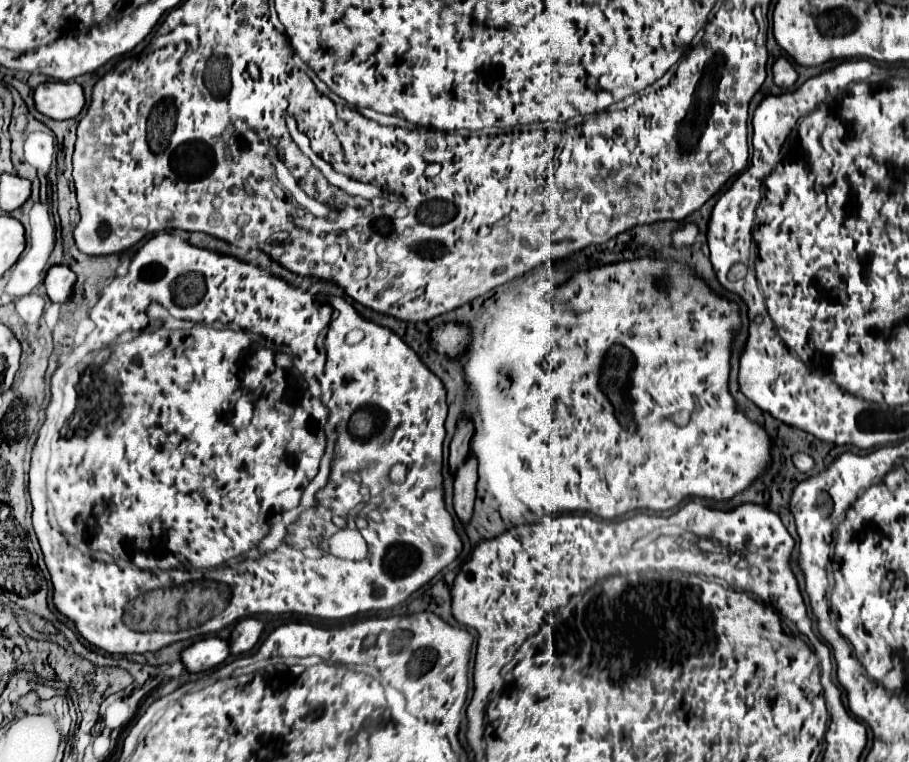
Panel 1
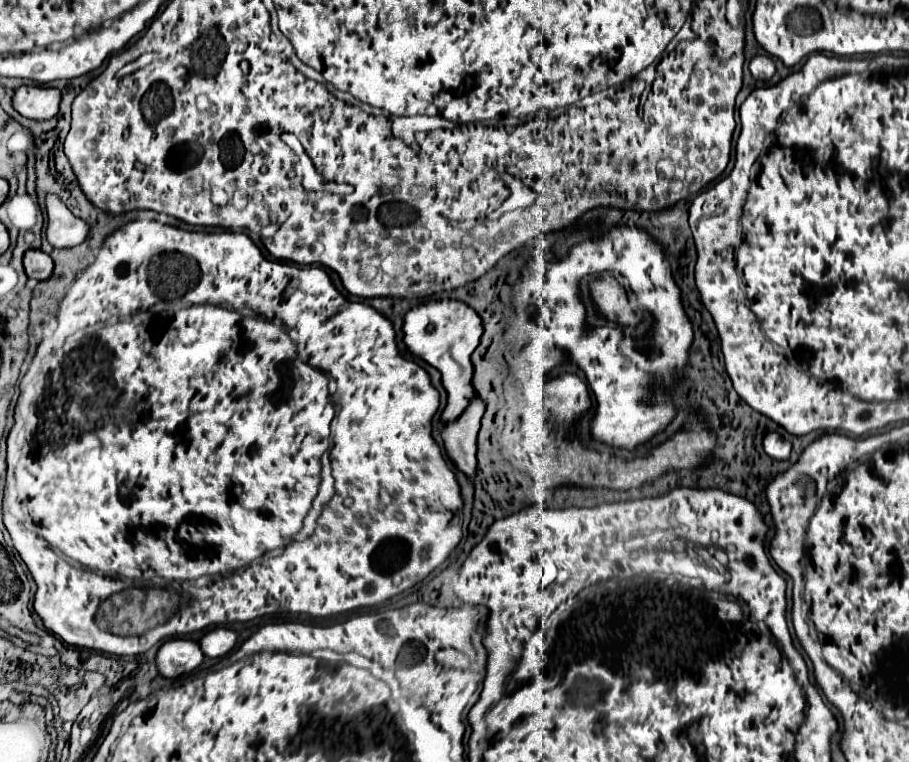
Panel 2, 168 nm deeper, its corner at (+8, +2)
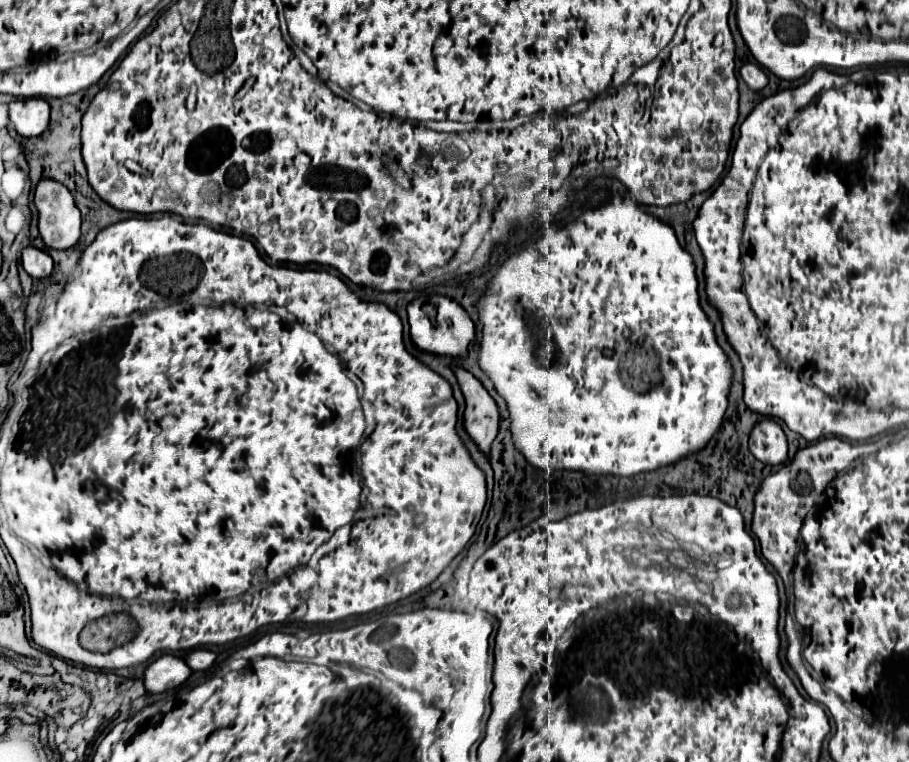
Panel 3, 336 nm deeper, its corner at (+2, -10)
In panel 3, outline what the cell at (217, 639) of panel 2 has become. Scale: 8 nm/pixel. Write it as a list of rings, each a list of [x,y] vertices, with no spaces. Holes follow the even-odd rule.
[[[196,649],[196,651],[190,651],[186,655],[186,665],[192,669],[192,671],[204,671],[208,667],[212,667],[216,655],[212,651],[206,651],[206,649]]]

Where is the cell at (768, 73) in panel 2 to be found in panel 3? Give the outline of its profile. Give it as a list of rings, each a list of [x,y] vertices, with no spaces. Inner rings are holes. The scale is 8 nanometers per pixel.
[[[744,63],[740,67],[740,77],[744,79],[744,83],[752,91],[760,91],[760,89],[764,89],[768,85],[768,77],[764,75],[764,71],[756,63]]]

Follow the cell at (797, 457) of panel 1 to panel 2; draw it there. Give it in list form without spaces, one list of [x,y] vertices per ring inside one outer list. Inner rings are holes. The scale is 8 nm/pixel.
[[[770,433],[766,435],[766,453],[772,457],[772,459],[778,459],[778,461],[786,461],[790,457],[790,449],[792,449],[792,443],[788,439],[784,439],[782,435],[778,433]]]

